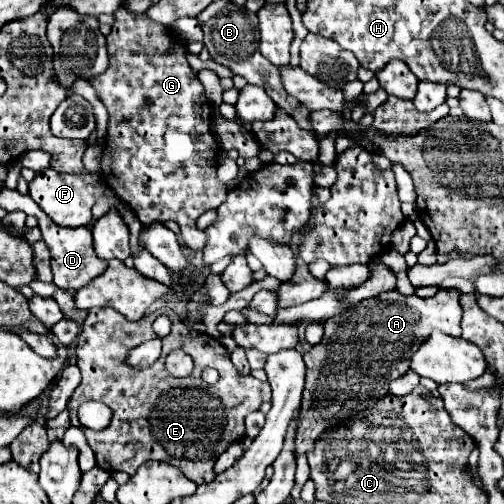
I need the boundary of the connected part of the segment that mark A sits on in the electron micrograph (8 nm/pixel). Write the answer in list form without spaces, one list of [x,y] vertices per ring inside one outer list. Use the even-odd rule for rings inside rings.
[[[440,288],[436,296],[432,298],[420,298],[416,294],[404,296],[398,290],[394,292],[382,292],[374,298],[362,300],[354,306],[348,306],[340,316],[332,316],[332,320],[326,320],[324,324],[324,338],[320,344],[312,346],[306,356],[306,386],[302,394],[302,408],[300,408],[300,420],[296,430],[296,454],[306,454],[314,450],[316,440],[326,430],[334,428],[340,422],[340,416],[344,416],[348,410],[364,412],[372,408],[380,398],[388,394],[390,382],[404,376],[408,372],[408,364],[412,354],[416,352],[420,340],[424,336],[430,336],[432,330],[444,330],[450,336],[460,336],[460,292],[458,290],[444,290]]]

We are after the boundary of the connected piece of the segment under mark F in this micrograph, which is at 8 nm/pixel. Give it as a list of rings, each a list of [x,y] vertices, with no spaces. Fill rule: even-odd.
[[[46,168],[28,182],[28,194],[32,200],[58,224],[58,226],[88,226],[92,224],[92,206],[104,194],[104,178],[100,174],[60,174],[52,168]]]

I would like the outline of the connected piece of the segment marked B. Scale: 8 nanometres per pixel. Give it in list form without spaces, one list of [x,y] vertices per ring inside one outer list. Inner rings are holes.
[[[228,4],[224,6],[214,18],[210,18],[208,22],[202,24],[204,30],[204,46],[208,48],[210,56],[218,62],[228,66],[230,70],[234,70],[234,74],[244,76],[250,84],[262,86],[266,90],[266,94],[280,106],[284,108],[288,114],[292,114],[296,108],[300,108],[300,102],[292,96],[288,96],[284,92],[284,88],[280,88],[280,78],[276,76],[276,66],[268,64],[268,60],[264,60],[264,56],[260,54],[260,50],[256,48],[256,40],[260,40],[260,34],[256,32],[256,14],[246,10],[244,6],[236,6],[236,4]]]

